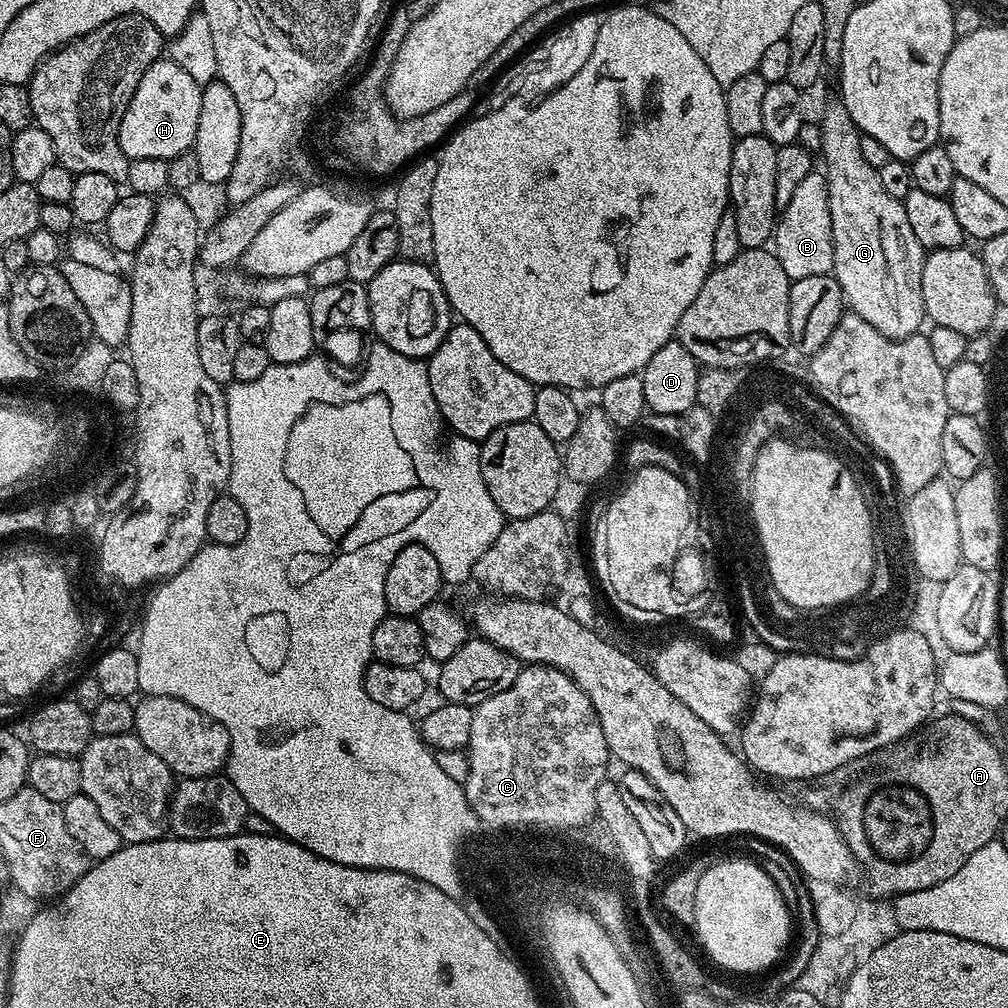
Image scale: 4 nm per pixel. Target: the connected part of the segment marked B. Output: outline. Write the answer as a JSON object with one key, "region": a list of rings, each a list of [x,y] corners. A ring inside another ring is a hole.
{"region":[[[820,170],[806,174],[795,187],[788,205],[779,213],[774,233],[774,251],[789,281],[826,276],[833,271],[834,242],[831,234],[830,198],[827,178]],[[776,244],[776,245],[775,245]]]}

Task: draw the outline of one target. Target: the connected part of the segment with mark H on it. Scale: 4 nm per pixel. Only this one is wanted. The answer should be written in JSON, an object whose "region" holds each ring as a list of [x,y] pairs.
{"region":[[[170,58],[155,60],[142,74],[142,82],[138,82],[138,90],[134,90],[134,98],[130,98],[130,106],[126,106],[126,114],[122,114],[122,126],[118,130],[118,142],[122,153],[129,160],[154,158],[167,162],[191,149],[198,134],[198,114],[202,114],[202,86],[182,70]]]}

